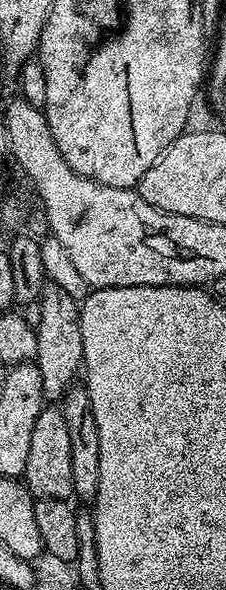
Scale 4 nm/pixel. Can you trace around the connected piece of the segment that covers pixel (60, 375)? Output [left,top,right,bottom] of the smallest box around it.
[34,285,84,401]

